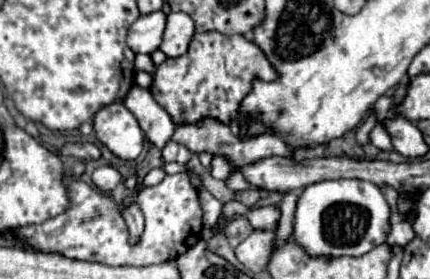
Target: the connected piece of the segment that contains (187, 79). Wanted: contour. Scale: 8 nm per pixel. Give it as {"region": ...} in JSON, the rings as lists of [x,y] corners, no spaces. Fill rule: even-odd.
{"region":[[[204,32],[194,34],[184,56],[166,58],[156,68],[152,96],[170,114],[174,124],[202,124],[204,118],[214,118],[226,126],[230,126],[230,122],[244,126],[250,122],[250,116],[240,110],[240,104],[252,90],[256,78],[276,82],[278,70],[252,40]]]}

